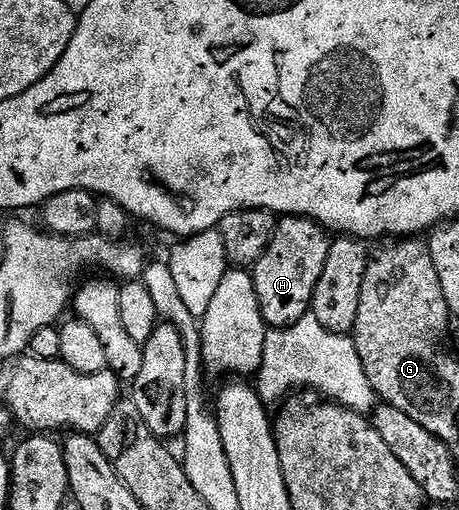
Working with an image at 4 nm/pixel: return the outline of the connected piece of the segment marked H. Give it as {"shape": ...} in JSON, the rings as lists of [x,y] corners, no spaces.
{"shape":[[[282,216],[279,219],[272,240],[268,242],[268,250],[260,254],[252,269],[256,298],[267,329],[290,327],[309,313],[316,282],[320,282],[320,273],[328,259],[330,242],[326,229],[307,216]]]}

